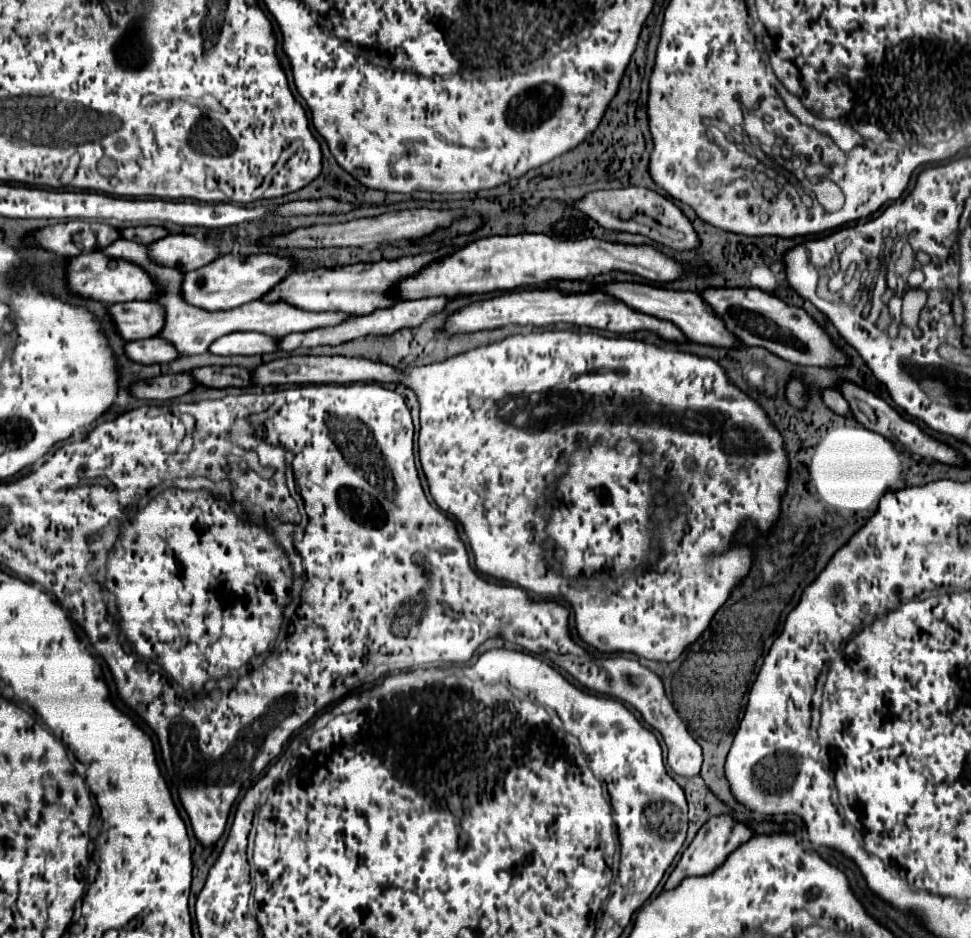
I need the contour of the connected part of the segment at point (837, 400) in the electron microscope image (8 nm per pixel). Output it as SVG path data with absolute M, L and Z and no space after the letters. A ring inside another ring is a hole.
M824 390L824 392L822 392L822 400L826 402L826 406L828 406L832 412L836 412L836 414L840 414L840 416L852 416L850 406L848 406L848 402L844 400L844 396L842 396L840 392L836 392L836 390Z

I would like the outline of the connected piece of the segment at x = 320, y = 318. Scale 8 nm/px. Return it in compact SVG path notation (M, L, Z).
M116 240L114 244L110 244L106 250L102 250L106 256L112 258L124 258L128 262L134 262L138 266L142 266L150 276L154 276L156 282L160 282L160 296L156 298L158 304L162 304L166 308L166 326L164 332L160 334L160 338L170 340L184 356L186 354L204 354L208 352L208 346L218 340L220 336L226 336L230 332L262 332L268 336L288 336L294 332L310 332L310 328L330 328L330 326L338 326L342 324L342 320L350 318L352 314L346 312L306 312L300 308L294 308L286 302L250 302L226 312L202 312L202 308L190 308L190 304L186 304L186 300L182 300L182 272L178 272L178 268L162 268L160 264L154 264L148 256L148 246L132 242L132 240Z

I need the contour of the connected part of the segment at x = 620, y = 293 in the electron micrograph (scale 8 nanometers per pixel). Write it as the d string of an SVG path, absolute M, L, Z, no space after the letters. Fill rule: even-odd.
M618 282L618 284L610 284L610 286L602 286L600 290L608 292L610 296L618 298L620 302L628 304L630 308L634 308L638 312L658 316L660 320L668 320L668 322L676 324L692 342L698 342L704 346L714 346L714 348L730 348L730 350L740 348L740 340L734 340L734 336L728 336L722 320L718 320L718 316L714 316L714 312L710 312L710 308L706 308L706 304L702 304L700 294L696 294L696 292L678 292L678 290L656 288L656 286L648 286L648 284L636 284L636 282Z

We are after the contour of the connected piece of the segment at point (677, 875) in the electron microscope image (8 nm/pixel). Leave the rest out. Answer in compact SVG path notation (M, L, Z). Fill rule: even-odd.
M722 814L722 816L714 816L710 818L696 834L696 838L692 840L692 844L684 850L678 866L674 868L674 872L670 874L664 890L670 890L674 886L678 886L684 878L688 876L704 876L704 874L710 874L712 870L716 870L718 866L724 864L724 860L728 858L728 854L732 854L740 844L744 844L746 840L750 840L754 836L754 830L744 824L744 822L738 822L734 820L730 814Z

